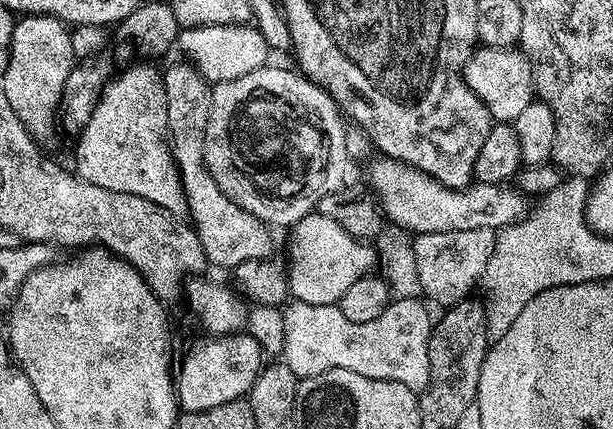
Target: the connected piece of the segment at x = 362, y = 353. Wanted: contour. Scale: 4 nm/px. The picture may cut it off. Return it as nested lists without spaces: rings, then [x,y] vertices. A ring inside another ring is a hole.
[[[396,297],[385,312],[381,312],[377,320],[369,320],[369,324],[345,320],[338,305],[292,301],[283,310],[285,344],[282,361],[293,367],[299,378],[312,378],[333,368],[345,368],[373,380],[400,382],[405,388],[421,392],[431,379],[429,340],[433,317],[427,311],[428,303],[416,298]]]

